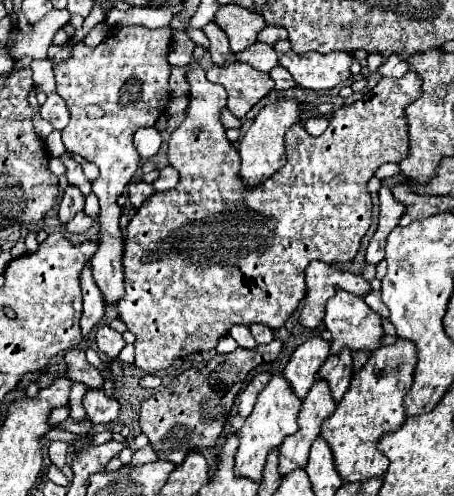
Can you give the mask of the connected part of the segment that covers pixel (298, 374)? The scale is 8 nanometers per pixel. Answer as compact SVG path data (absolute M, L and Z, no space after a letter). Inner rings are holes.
M320 336L308 338L294 350L290 362L284 368L284 378L290 382L298 398L306 396L308 388L316 380L318 368L324 364L328 354L330 354L330 342Z

